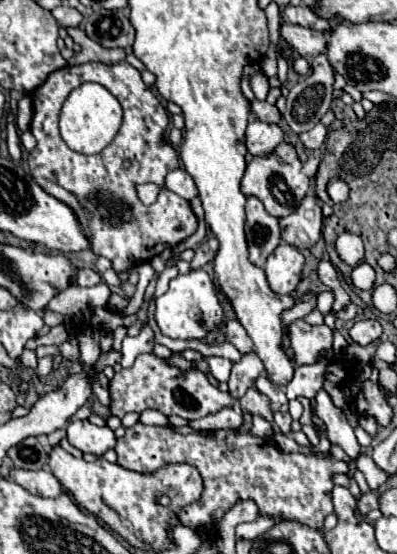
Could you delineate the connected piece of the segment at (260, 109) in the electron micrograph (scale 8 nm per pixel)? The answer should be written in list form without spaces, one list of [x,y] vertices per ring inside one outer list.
[[[253,101],[251,103],[251,113],[259,119],[259,121],[267,121],[267,123],[279,123],[281,113],[277,111],[275,105],[269,105],[267,101]]]

